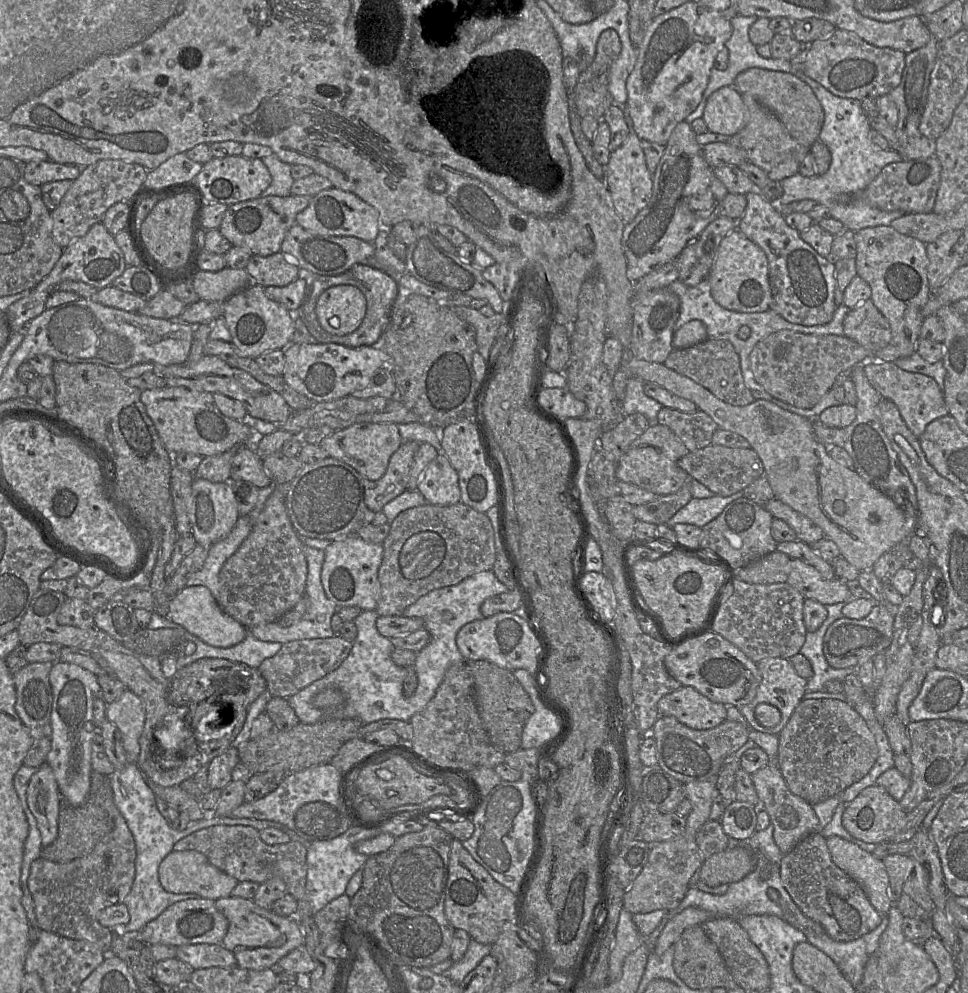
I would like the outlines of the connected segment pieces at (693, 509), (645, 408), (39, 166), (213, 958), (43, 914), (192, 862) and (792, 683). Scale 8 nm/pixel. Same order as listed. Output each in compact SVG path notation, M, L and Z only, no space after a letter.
M742 491L731 496L692 498L666 525L673 528L676 524L691 524L702 528L718 517L727 505L741 497L743 497Z
M629 378L622 401L622 410L624 415L643 414L648 419L649 426L659 424L657 415L663 405L645 394L644 384L645 382L638 378Z
M51 160L30 161L25 168L25 179L29 183L42 186L49 182L74 181L81 174L81 167L56 163Z
M195 944L177 947L176 958L193 970L205 968L231 968L236 965L234 955L221 945Z
M91 773L92 788L91 799L102 806L113 820L112 830L87 855L66 863L56 863L43 858L34 860L31 864L28 877L28 889L33 898L34 911L38 928L60 936L86 940L98 946L105 954L112 954L111 943L113 932L111 928L102 926L98 921L99 913L113 904L123 904L124 898L129 894L135 880L136 846L127 823L117 808L113 790L107 775Z
M195 850L172 851L169 853L159 865L158 876L161 886L166 892L173 894L195 894L200 898L213 901L230 897L231 891L239 883L235 878L210 864L204 854Z
M767 658L757 663L757 666L761 674L761 682L756 695L751 702L738 708L745 717L750 730L779 735L803 700L807 680L800 677L790 661L785 658Z

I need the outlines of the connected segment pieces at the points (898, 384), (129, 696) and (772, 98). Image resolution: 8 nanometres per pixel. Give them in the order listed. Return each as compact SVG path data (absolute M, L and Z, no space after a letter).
M869 360L861 367L882 399L888 399L896 405L906 426L917 438L930 422L949 414L942 390L933 378L921 373L907 372L894 362Z
M126 689L116 701L108 704L106 717L119 729L128 760L137 762L140 753L139 740L146 720L142 699Z
M752 67L740 72L734 87L741 94L749 94L781 121L789 134L801 144L811 147L818 140L824 122L824 111L811 87L796 75Z

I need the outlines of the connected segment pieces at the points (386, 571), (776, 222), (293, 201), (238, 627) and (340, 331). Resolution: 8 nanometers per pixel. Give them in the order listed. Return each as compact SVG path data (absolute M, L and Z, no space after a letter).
M426 503L406 509L390 523L390 531L383 541L383 559L378 571L381 597L376 612L380 616L400 616L404 610L428 592L455 585L463 579L486 570L492 570L496 560L494 530L490 519L469 505Z
M758 190L746 195L747 206L737 221L737 229L766 254L771 287L770 310L791 323L813 326L831 321L836 310L834 262L821 256L802 240L800 232L790 227L772 204Z
M289 195L267 196L228 206L219 227L220 233L235 247L248 249L251 255L270 256L281 251L288 230L296 224L296 216L309 204L311 197Z
M204 585L184 586L171 599L166 617L205 643L215 647L234 646L243 641L247 634L247 628L224 613L209 588Z
M336 285L326 289L316 303L316 316L324 330L343 336L361 325L367 311L364 293L352 285Z

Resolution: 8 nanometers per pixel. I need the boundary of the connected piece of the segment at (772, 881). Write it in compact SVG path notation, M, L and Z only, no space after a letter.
M756 854L755 869L740 881L729 884L727 892L723 895L713 895L704 893L696 888L688 888L679 905L675 909L667 911L663 920L654 931L647 937L644 937L644 942L649 947L649 952L653 950L653 946L667 921L688 907L705 910L713 916L728 916L732 918L753 914L774 915L786 921L802 933L807 929L811 929L819 935L824 929L819 923L804 915L792 900L781 881L779 865L771 864L761 854Z

